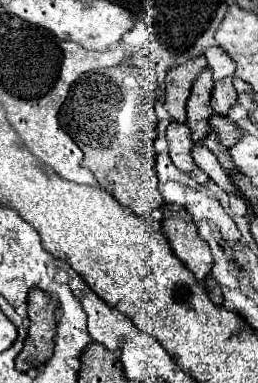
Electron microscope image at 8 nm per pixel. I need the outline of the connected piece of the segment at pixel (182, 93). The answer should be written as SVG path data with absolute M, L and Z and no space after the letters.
M204 55L192 57L186 63L172 65L166 73L166 91L164 91L164 109L174 117L174 121L186 121L186 101L192 89L192 81L206 67Z

